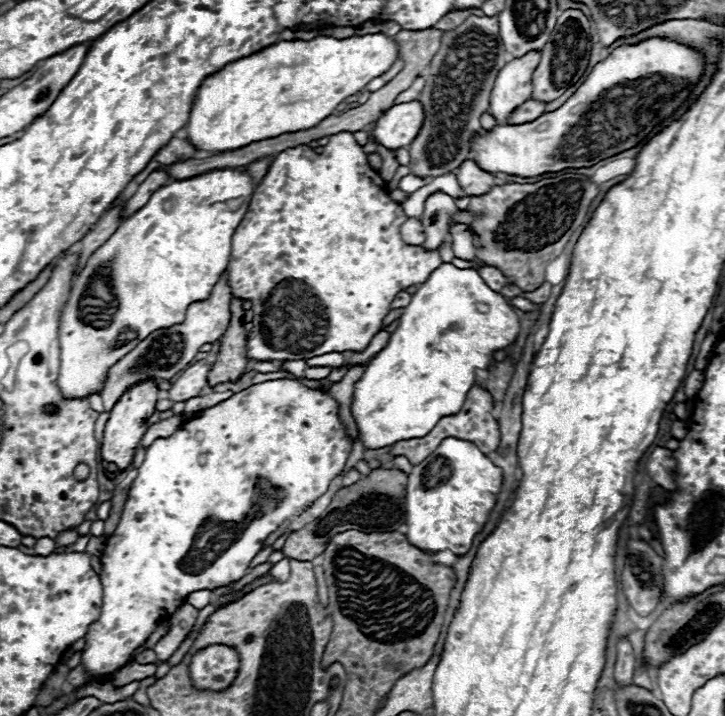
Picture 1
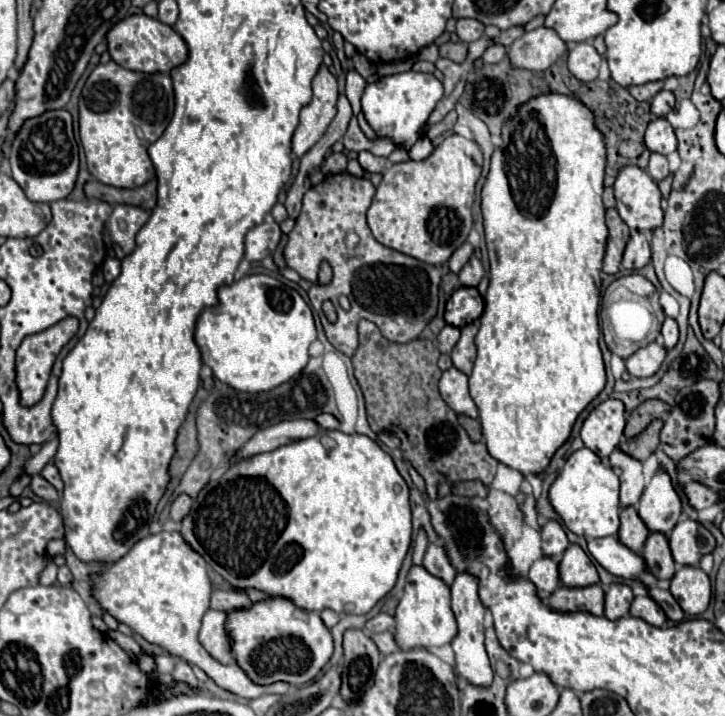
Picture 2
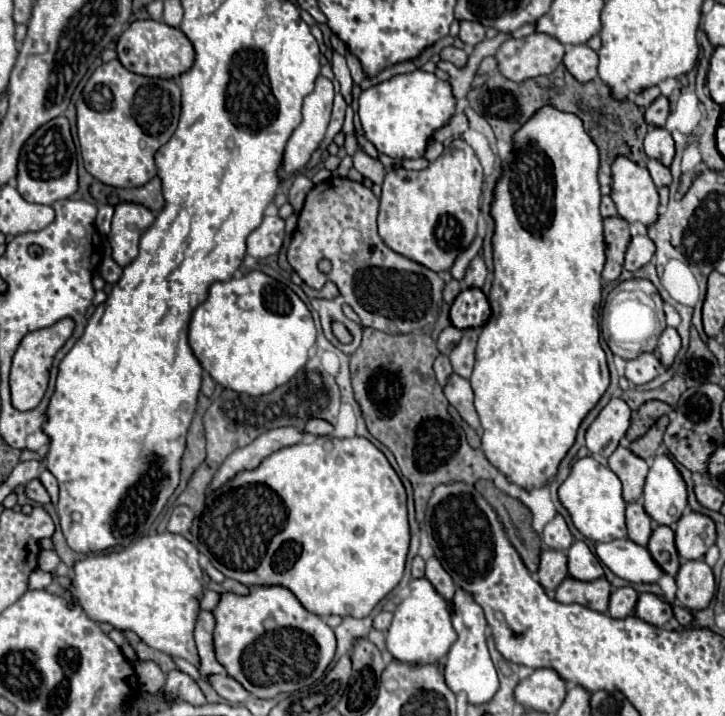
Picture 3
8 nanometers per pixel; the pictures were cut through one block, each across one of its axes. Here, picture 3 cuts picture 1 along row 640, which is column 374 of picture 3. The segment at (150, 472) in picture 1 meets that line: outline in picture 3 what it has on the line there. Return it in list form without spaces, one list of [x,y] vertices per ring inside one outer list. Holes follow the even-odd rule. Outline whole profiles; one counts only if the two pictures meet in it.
[[[414,70],[364,90],[358,98],[358,116],[366,138],[378,152],[392,158],[422,158],[434,130],[442,128],[454,114],[454,104],[456,100],[448,82],[430,72]]]

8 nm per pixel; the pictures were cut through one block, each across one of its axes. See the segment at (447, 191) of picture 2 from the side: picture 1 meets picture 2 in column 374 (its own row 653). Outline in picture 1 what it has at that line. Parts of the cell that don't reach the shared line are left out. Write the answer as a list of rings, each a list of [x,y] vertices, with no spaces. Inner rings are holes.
[[[210,644],[198,650],[190,660],[190,678],[194,688],[220,692],[226,690],[238,676],[240,656],[224,644]]]

